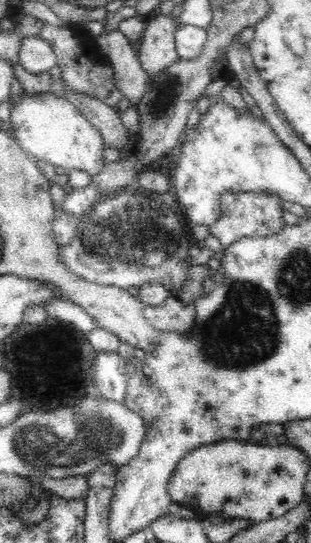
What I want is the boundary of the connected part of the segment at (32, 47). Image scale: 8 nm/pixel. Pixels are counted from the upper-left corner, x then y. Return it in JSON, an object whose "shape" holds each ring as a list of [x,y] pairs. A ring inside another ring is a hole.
{"shape":[[[25,36],[19,50],[19,61],[29,73],[48,72],[55,65],[55,52],[45,40]]]}

